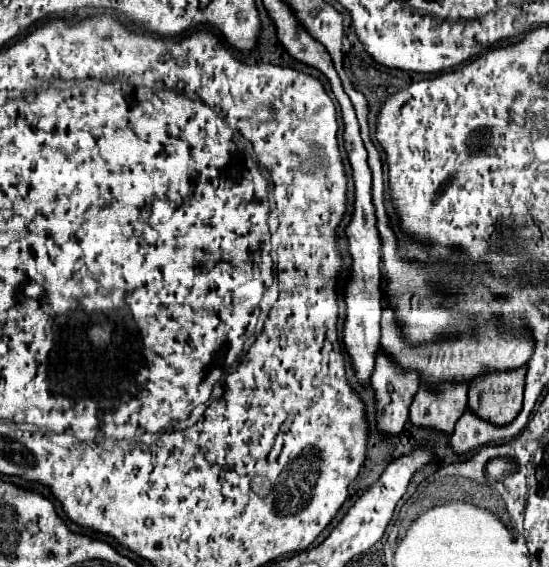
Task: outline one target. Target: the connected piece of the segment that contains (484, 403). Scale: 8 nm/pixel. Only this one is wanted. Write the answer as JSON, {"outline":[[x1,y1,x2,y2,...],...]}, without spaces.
{"outline":[[525,365,477,377,469,385,469,407,483,419,505,425,521,411,525,387]]}

